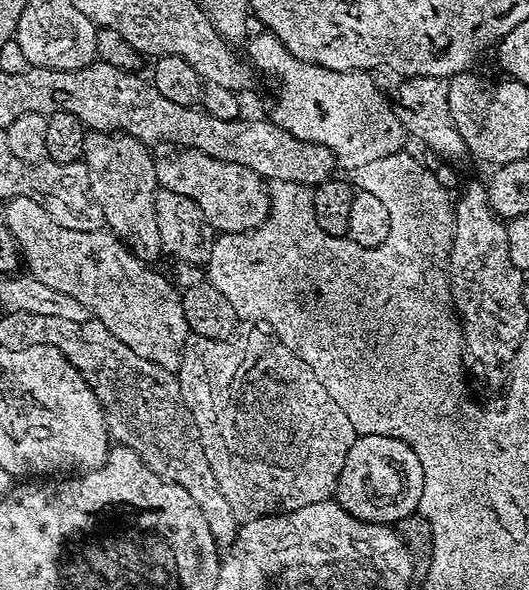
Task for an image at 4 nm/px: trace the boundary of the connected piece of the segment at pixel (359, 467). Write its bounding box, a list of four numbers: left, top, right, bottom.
[333,434,426,526]

